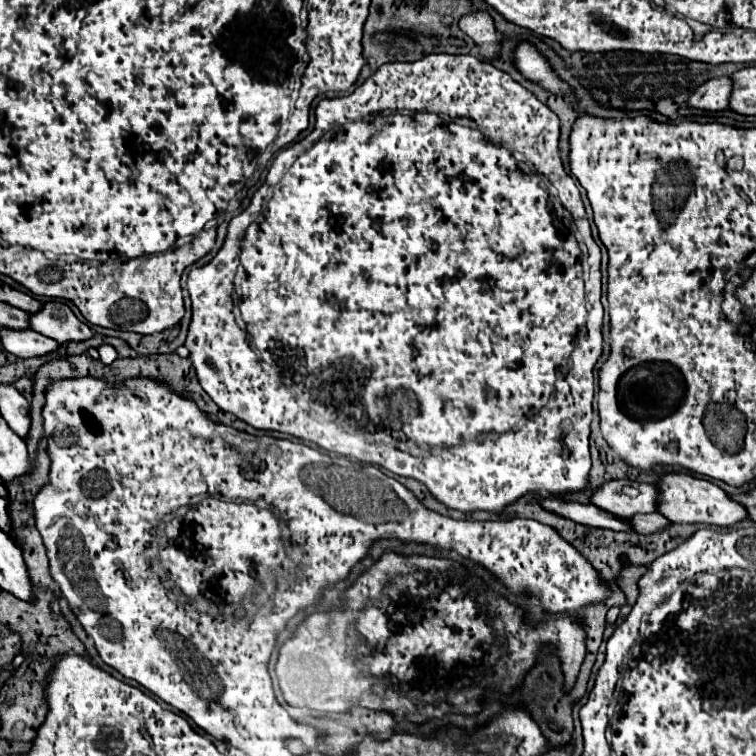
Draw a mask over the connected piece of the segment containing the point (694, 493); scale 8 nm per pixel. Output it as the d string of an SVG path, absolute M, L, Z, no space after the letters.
M669 473L659 483L661 499L657 511L663 513L671 523L707 523L717 527L733 527L739 521L749 519L749 513L743 505L733 501L721 487L707 479L699 479L685 473Z

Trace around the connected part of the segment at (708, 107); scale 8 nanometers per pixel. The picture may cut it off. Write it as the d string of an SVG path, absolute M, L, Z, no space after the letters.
M715 77L705 81L689 99L691 107L703 109L703 111L721 111L727 109L727 103L731 99L731 77Z

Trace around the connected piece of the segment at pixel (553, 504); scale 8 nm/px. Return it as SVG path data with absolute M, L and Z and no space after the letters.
M543 499L541 501L547 511L555 511L561 517L567 517L575 523L589 525L589 527L601 527L601 529L611 529L611 531L633 531L625 519L619 519L601 507L595 505L581 505L581 503L563 503L557 499Z

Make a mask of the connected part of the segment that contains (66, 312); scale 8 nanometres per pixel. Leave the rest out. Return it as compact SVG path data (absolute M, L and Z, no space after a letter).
M47 301L43 303L43 311L37 311L35 315L29 315L31 329L39 331L41 335L47 335L55 339L57 343L65 341L85 341L93 335L89 325L79 321L71 307L61 301Z

